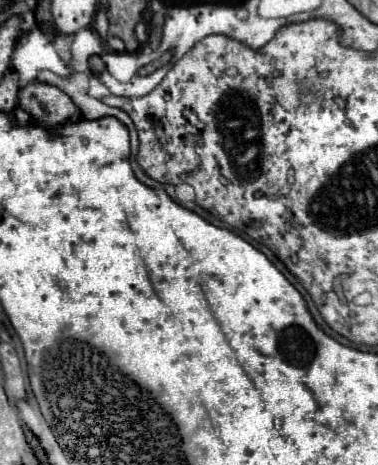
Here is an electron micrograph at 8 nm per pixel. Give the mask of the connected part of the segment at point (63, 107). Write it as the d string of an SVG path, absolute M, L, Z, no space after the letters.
M31 81L19 91L19 107L29 115L31 123L49 129L77 117L75 105L63 91L37 81Z

